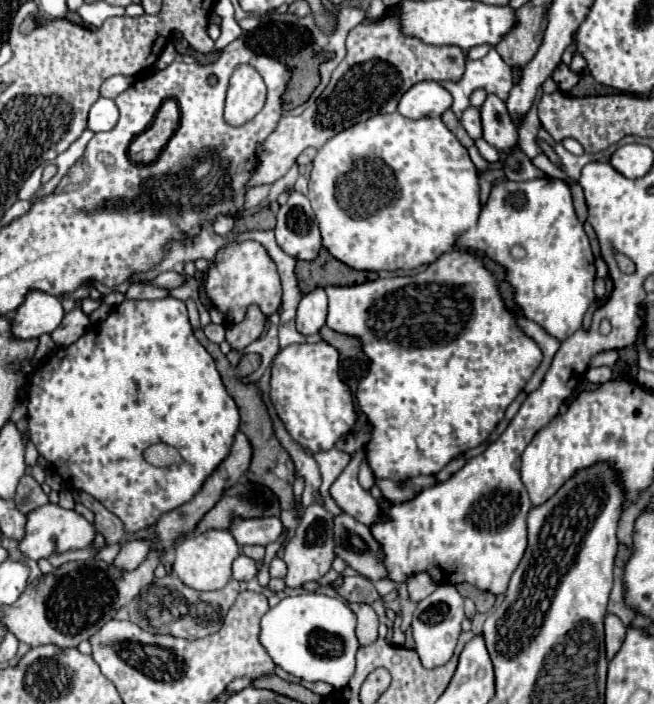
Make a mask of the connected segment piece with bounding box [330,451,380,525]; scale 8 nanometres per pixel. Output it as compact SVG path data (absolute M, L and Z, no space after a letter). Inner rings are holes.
M356 451L351 455L348 467L332 483L330 497L344 513L352 515L356 521L364 525L372 525L374 521L380 519L380 507L376 499L366 489L362 489L356 479L363 459L365 459L364 451Z

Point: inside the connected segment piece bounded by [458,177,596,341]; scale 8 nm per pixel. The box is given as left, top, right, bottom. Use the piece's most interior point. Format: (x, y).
(553, 283)

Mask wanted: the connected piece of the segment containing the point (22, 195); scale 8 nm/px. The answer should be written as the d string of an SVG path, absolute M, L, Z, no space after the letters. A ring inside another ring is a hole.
M38 167L36 173L22 185L22 189L18 193L18 199L28 199L30 201L30 199L36 197L36 193L40 189L40 173L42 173L42 167Z

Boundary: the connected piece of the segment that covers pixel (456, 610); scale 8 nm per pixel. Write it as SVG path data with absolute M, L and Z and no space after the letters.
M442 585L432 595L428 595L426 599L422 599L418 603L418 607L414 611L414 619L412 619L412 633L414 633L414 641L416 641L414 651L418 653L418 657L426 669L440 667L452 657L458 635L460 635L462 619L464 619L464 599L456 591L454 585Z

